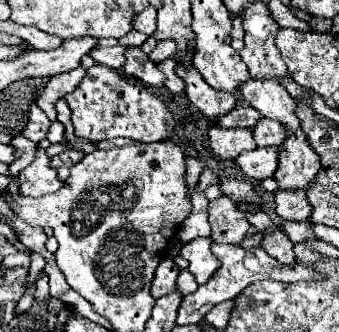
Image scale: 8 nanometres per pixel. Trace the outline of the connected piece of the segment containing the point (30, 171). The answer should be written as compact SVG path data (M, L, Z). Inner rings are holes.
M38 147L34 161L20 171L20 193L26 197L40 197L46 193L54 193L64 183L58 179L56 169L50 165L50 157L46 149Z

